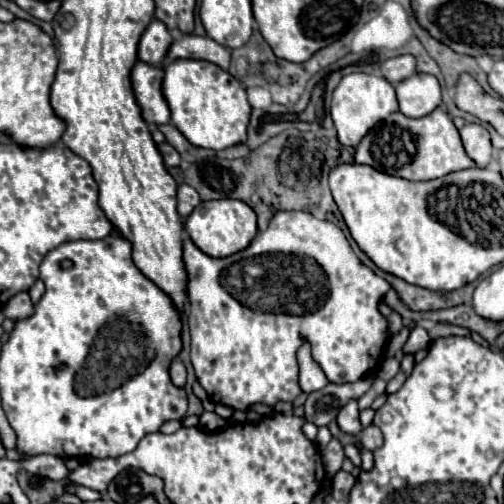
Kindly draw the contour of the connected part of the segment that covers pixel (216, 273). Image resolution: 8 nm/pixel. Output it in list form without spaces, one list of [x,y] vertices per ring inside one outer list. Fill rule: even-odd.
[[[279,211],[247,249],[225,259],[211,259],[189,239],[183,239],[183,263],[191,305],[191,361],[197,381],[213,403],[245,411],[255,403],[273,407],[279,401],[293,401],[299,395],[295,353],[303,343],[311,345],[313,359],[333,383],[357,381],[379,367],[381,347],[387,343],[387,321],[377,305],[389,285],[359,261],[343,231],[331,221],[317,219],[305,211]],[[253,265],[263,265],[261,277],[251,277],[249,269]]]

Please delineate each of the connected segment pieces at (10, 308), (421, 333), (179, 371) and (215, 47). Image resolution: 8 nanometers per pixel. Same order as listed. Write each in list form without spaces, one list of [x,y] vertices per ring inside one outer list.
[[[19,293],[5,305],[3,313],[5,313],[5,317],[9,317],[13,321],[23,321],[35,313],[35,305],[31,303],[29,293]]]
[[[415,325],[415,327],[411,329],[411,335],[409,335],[407,343],[403,345],[403,347],[405,347],[403,351],[405,351],[405,353],[415,353],[415,351],[419,351],[419,349],[427,349],[429,343],[431,343],[429,333],[427,333],[421,325]]]
[[[175,359],[175,361],[171,363],[171,369],[169,369],[169,373],[171,373],[171,381],[173,381],[177,387],[185,387],[187,371],[185,371],[185,365],[183,365],[183,361]]]
[[[183,35],[179,41],[175,41],[167,53],[167,61],[173,59],[203,59],[209,63],[219,65],[221,69],[229,69],[231,63],[231,51],[209,37],[199,35]]]

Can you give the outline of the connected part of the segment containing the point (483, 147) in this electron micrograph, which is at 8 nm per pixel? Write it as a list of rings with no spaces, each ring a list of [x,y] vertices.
[[[467,123],[459,133],[463,139],[465,153],[475,161],[479,169],[487,167],[491,163],[491,153],[493,153],[493,145],[491,145],[487,129],[475,123]]]

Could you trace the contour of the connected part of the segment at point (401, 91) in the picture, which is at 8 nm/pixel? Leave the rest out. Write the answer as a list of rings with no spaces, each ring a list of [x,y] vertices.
[[[415,73],[395,87],[399,111],[407,117],[425,117],[441,105],[439,81],[427,73]]]

